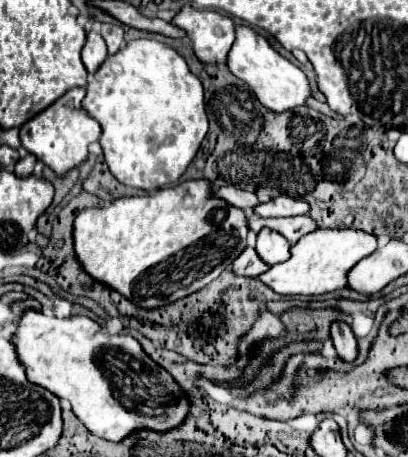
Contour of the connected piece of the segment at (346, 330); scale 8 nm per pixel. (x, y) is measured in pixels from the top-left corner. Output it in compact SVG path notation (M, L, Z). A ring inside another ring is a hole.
M333 321L331 323L331 339L341 359L353 361L357 357L357 341L351 331L351 327L345 321Z

